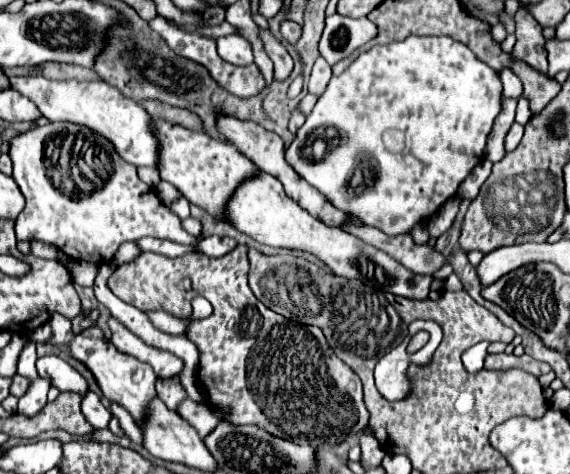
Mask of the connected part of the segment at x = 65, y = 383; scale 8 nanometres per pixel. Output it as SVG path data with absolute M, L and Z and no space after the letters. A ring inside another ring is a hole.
M42 356L36 360L38 374L48 380L52 386L56 386L60 392L76 392L82 398L88 392L86 380L80 376L78 370L74 370L68 362L64 362L60 356Z

